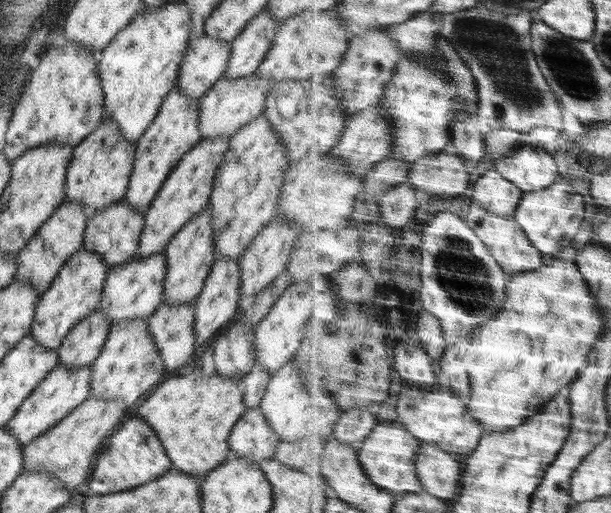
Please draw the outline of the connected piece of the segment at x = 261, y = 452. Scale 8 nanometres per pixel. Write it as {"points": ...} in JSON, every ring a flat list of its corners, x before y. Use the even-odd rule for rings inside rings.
{"points":[[257,406,248,408,230,431,228,447,232,457,248,459,255,463,274,459,280,436,276,435]]}

